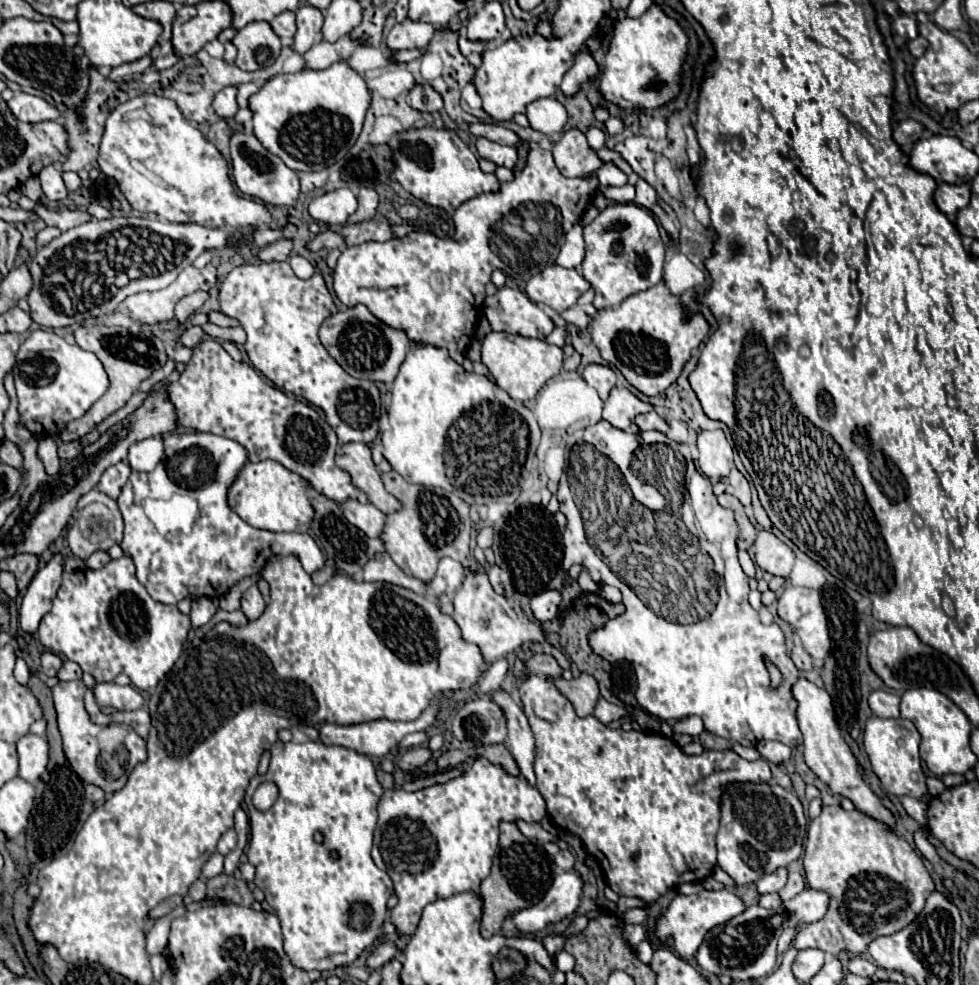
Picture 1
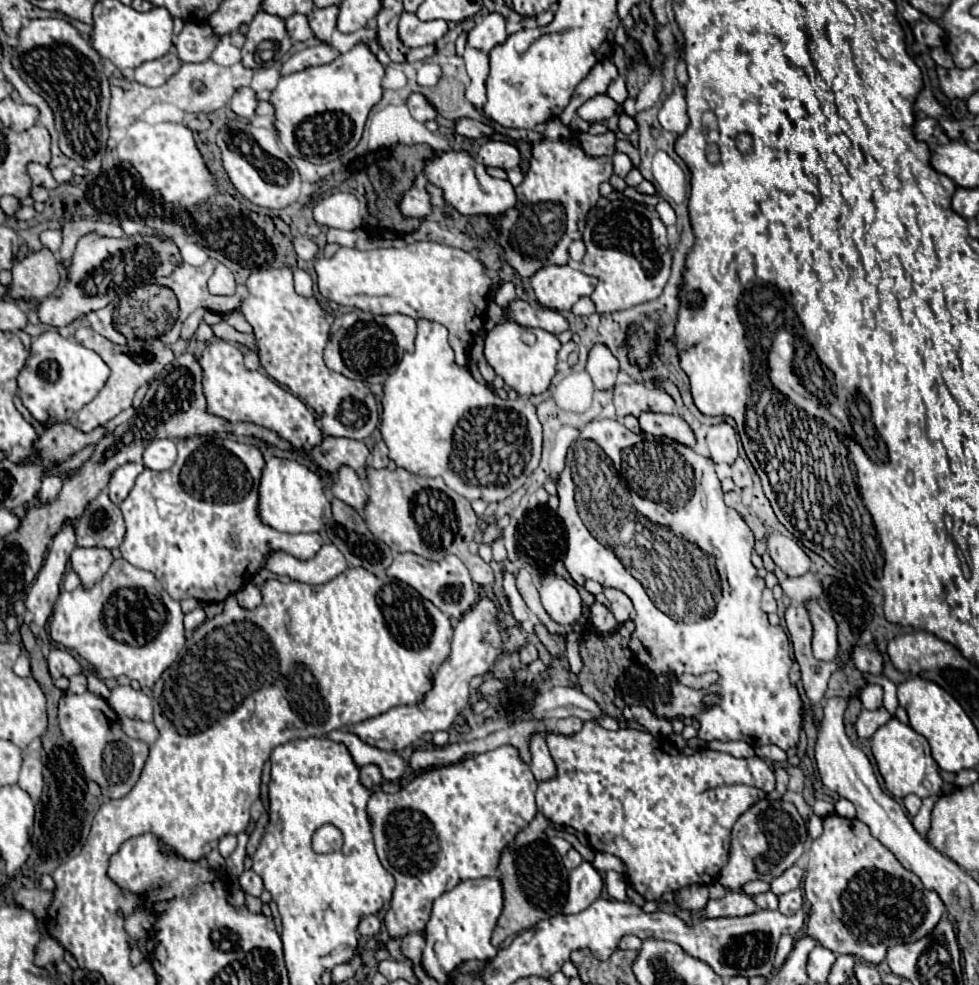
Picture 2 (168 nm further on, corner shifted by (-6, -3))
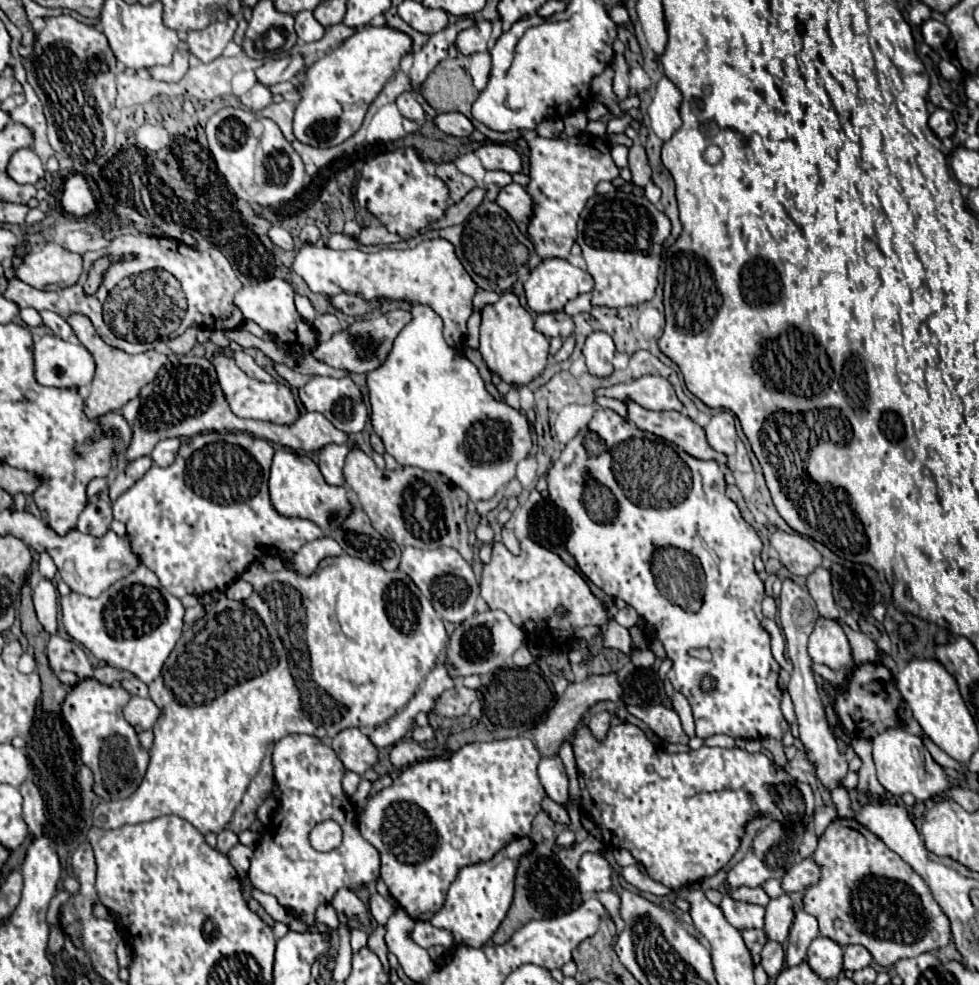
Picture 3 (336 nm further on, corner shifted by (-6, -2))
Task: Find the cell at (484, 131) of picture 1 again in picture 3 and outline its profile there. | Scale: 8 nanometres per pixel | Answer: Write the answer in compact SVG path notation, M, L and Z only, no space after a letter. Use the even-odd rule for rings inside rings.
M460 112L440 114L440 116L434 118L434 122L436 122L436 126L438 126L442 132L452 134L452 136L456 136L456 138L468 138L468 136L472 136L472 132L474 132L472 122L470 122L464 114L460 114Z

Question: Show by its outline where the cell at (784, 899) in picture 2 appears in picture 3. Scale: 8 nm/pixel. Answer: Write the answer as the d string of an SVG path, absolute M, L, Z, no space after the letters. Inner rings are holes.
M788 894L770 900L770 904L766 906L766 932L770 936L770 940L778 940L778 942L786 942L788 938L788 930L794 922L794 902Z

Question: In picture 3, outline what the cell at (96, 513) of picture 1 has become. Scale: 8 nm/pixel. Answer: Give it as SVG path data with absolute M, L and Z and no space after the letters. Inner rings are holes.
M88 502L82 516L78 518L78 530L84 534L92 536L104 536L110 530L114 516L112 516L112 506L108 502Z

